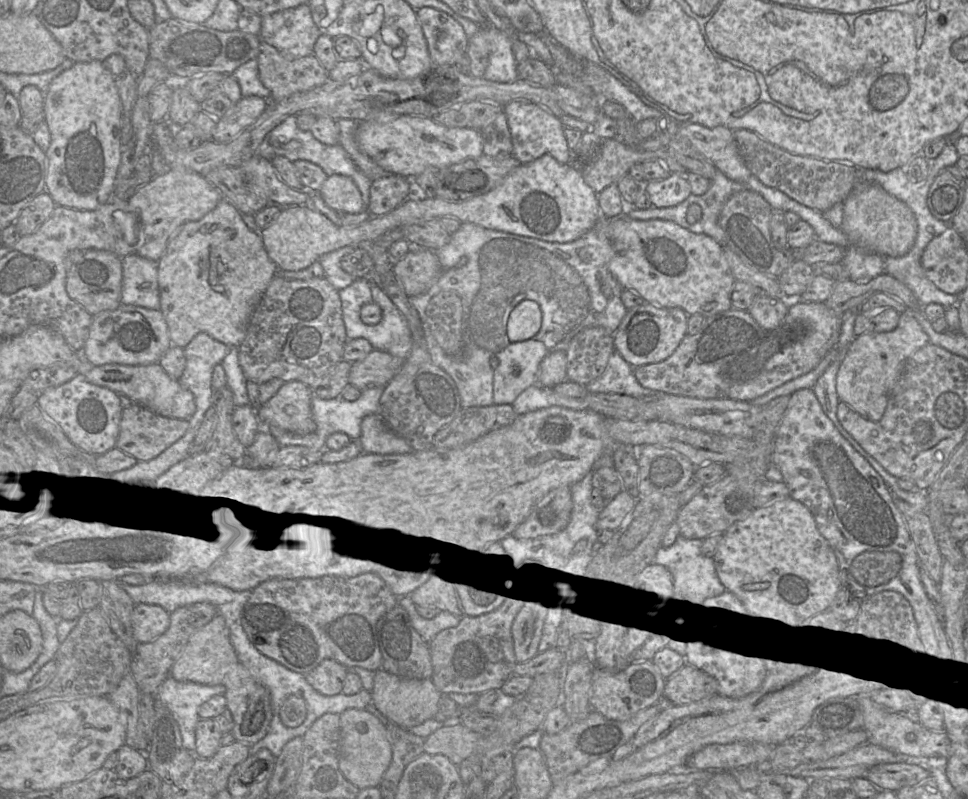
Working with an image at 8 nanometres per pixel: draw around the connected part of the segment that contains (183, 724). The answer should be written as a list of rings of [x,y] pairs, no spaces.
[[[168,677],[155,694],[157,703],[166,706],[177,721],[184,748],[196,756],[196,725],[200,720],[198,708],[214,695],[224,695],[224,685],[204,685],[177,681]]]

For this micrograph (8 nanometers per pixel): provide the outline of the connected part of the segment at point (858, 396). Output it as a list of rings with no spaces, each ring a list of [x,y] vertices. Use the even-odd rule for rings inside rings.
[[[912,311],[901,313],[897,327],[890,332],[865,333],[849,344],[836,377],[839,401],[870,421],[879,421],[887,407],[891,390],[897,383],[906,360],[927,345],[928,336],[912,316]]]

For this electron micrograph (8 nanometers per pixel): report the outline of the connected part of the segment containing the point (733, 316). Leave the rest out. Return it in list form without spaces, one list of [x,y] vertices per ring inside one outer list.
[[[799,301],[774,329],[764,329],[748,310],[730,308],[705,317],[699,332],[686,335],[675,351],[665,360],[635,368],[638,382],[645,388],[694,398],[728,398],[752,401],[782,384],[812,371],[837,345],[845,313],[837,313],[825,302]]]

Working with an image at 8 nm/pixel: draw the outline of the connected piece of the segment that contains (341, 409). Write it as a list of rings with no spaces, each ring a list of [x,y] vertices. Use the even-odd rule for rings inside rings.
[[[384,386],[370,387],[362,391],[361,396],[355,401],[347,401],[341,396],[333,399],[322,399],[316,396],[311,398],[311,411],[316,423],[316,430],[307,435],[298,435],[279,428],[271,427],[267,430],[281,444],[301,445],[313,450],[326,450],[326,439],[335,432],[347,434],[352,441],[358,440],[361,435],[361,422],[369,414],[377,414],[379,409],[380,397]]]

